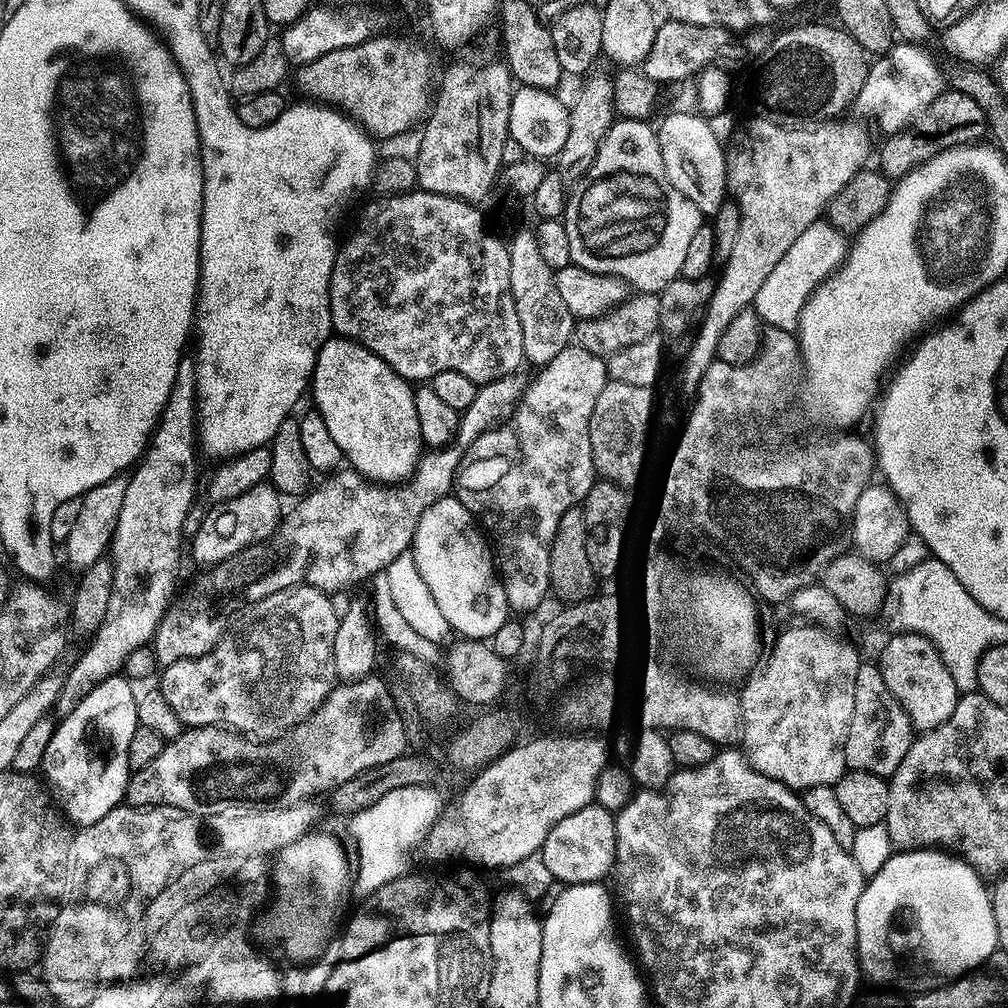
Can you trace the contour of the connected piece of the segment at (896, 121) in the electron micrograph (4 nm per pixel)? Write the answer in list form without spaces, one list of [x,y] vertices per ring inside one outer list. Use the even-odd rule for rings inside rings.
[[[898,42],[870,65],[855,107],[880,119],[886,134],[905,131],[940,91],[938,70],[921,45]]]

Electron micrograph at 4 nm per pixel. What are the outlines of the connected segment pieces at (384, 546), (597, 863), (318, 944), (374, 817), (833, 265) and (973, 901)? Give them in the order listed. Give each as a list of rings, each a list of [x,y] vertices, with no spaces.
[[[519,375],[507,376],[479,385],[474,402],[470,402],[461,415],[458,448],[449,446],[425,451],[416,463],[414,475],[403,486],[381,486],[355,470],[337,470],[299,497],[295,501],[296,509],[289,516],[287,513],[286,524],[304,536],[309,552],[304,568],[300,564],[293,566],[292,572],[296,575],[293,577],[302,577],[303,583],[319,592],[337,594],[362,583],[371,572],[383,573],[398,554],[409,551],[420,516],[435,500],[453,491],[456,467],[460,465],[464,449],[515,407],[522,391],[520,379]]]
[[[595,802],[582,806],[548,831],[539,854],[554,881],[561,885],[601,883],[616,863],[616,817]]]
[[[309,834],[290,842],[275,853],[276,865],[270,868],[270,884],[276,887],[276,893],[268,912],[268,928],[290,959],[303,962],[325,955],[324,947],[331,942],[332,935],[333,940],[337,935],[344,899],[354,888],[354,872],[351,867],[348,869],[348,856],[343,846],[332,836],[316,835]]]
[[[429,785],[403,787],[392,790],[372,807],[351,817],[350,830],[358,846],[356,865],[356,888],[364,896],[372,895],[390,881],[405,875],[410,852],[416,851],[426,841],[428,834],[443,812],[441,793]]]
[[[821,218],[808,226],[782,256],[782,261],[774,266],[773,273],[766,278],[753,300],[752,306],[761,321],[777,331],[795,331],[799,327],[800,312],[809,296],[847,257],[850,246],[846,240],[847,235],[827,219]]]
[[[900,850],[897,851],[864,885],[862,898],[858,900],[858,914],[856,915],[856,958],[860,961],[860,971],[865,981],[873,980],[876,984],[889,984],[889,989],[899,990],[901,993],[912,992],[919,994],[930,992],[933,988],[940,988],[954,980],[959,980],[965,974],[972,974],[981,966],[987,965],[988,959],[998,948],[998,926],[994,922],[992,909],[992,894],[989,885],[984,885],[980,873],[975,872],[966,861],[943,850]]]

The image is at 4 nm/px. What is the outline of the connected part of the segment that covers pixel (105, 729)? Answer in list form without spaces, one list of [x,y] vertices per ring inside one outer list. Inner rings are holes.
[[[128,678],[103,680],[94,686],[94,690],[90,690],[90,694],[74,706],[69,716],[56,724],[53,737],[46,747],[43,779],[60,791],[59,807],[77,829],[98,822],[98,818],[106,818],[110,810],[125,803],[130,777],[130,738],[134,738],[134,730],[138,727],[138,696],[136,692],[132,693],[132,687],[133,681]]]

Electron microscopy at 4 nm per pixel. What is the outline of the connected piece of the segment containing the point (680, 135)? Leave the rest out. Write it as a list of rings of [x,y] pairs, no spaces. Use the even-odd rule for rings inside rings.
[[[674,112],[657,125],[659,154],[667,180],[679,193],[698,206],[705,216],[714,216],[727,199],[726,152],[705,117],[693,112]]]

